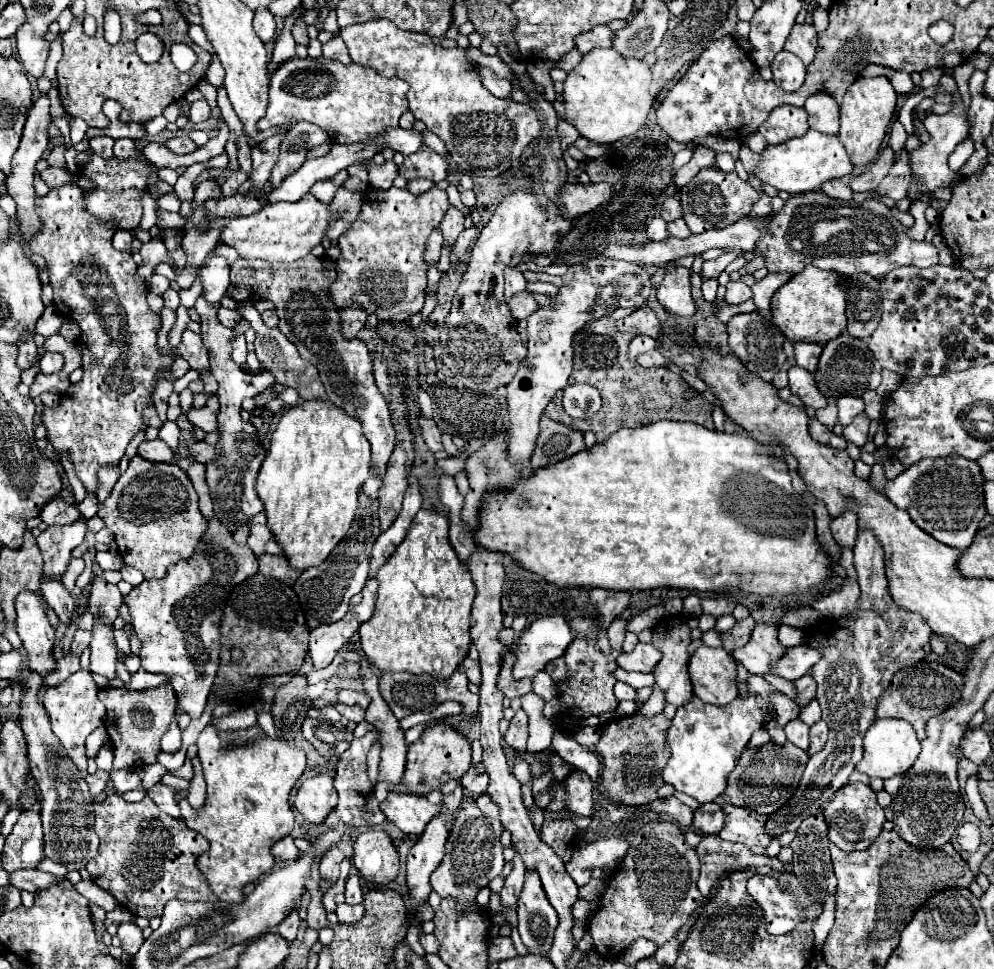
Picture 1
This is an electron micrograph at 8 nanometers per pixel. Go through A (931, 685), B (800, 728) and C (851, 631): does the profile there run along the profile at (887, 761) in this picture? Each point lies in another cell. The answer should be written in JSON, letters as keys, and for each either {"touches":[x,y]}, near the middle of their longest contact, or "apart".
{"A":{"touches":[904,720]},"B":"apart","C":{"touches":[862,743]}}

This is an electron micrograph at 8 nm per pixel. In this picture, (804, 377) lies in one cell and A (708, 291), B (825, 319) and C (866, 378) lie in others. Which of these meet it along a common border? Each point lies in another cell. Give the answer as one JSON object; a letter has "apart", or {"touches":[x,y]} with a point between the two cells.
{"A":"apart","B":"apart","C":{"touches":[817,387]}}

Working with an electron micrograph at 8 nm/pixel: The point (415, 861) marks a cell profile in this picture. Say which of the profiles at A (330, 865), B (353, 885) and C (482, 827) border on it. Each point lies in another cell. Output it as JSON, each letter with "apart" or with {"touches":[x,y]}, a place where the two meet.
{"A":"apart","B":"apart","C":{"touches":[445,844]}}

